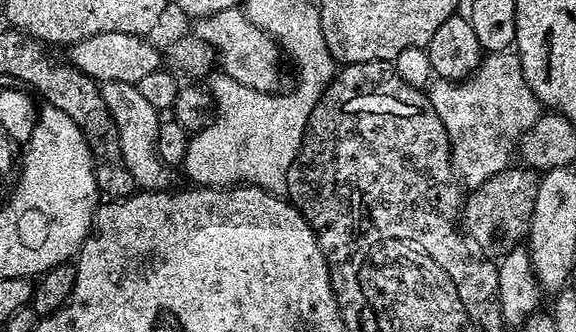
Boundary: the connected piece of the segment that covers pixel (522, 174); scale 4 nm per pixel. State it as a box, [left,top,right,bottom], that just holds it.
[460,168,540,260]

